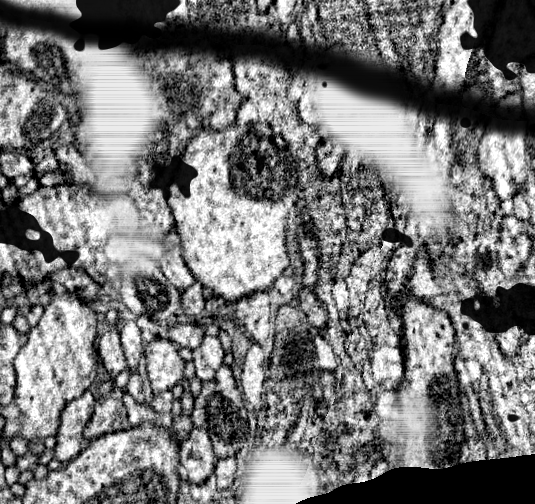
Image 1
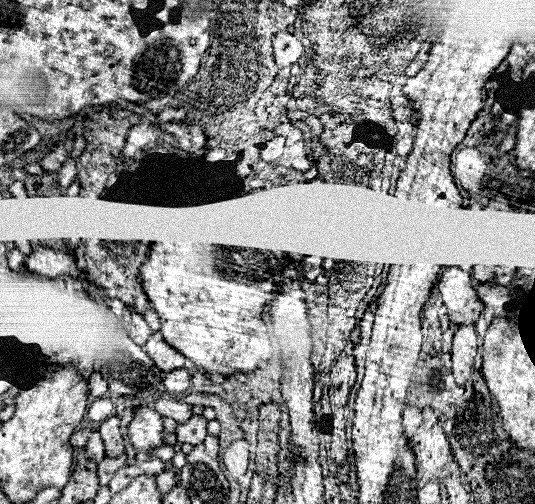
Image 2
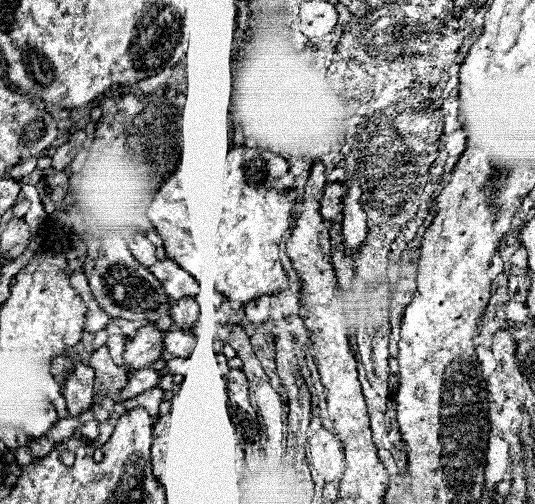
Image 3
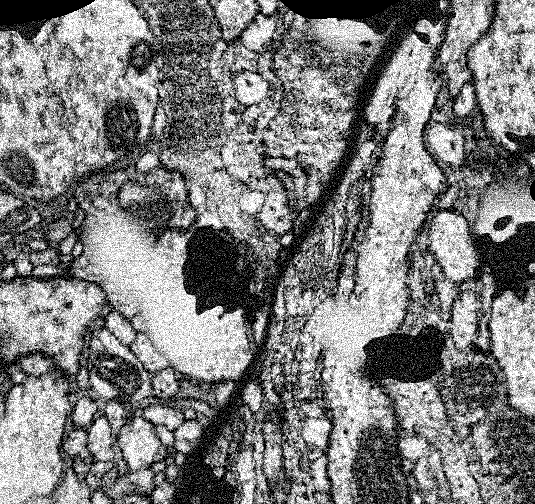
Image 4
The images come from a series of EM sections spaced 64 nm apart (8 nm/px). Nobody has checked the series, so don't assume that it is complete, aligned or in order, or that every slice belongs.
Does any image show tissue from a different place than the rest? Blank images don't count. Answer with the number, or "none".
none

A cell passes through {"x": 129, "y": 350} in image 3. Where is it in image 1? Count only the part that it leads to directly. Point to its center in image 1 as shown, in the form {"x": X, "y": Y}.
{"x": 167, "y": 370}

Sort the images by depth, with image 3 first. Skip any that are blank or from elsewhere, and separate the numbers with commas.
3, 2, 4, 1

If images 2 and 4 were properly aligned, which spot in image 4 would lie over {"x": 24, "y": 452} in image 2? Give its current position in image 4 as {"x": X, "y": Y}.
{"x": 9, "y": 460}

